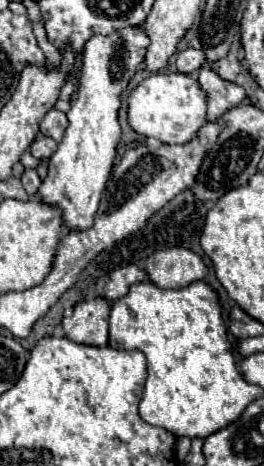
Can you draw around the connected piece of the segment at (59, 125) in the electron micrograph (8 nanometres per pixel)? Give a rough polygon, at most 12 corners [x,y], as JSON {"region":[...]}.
{"region":[[54,108],[40,122],[44,136],[62,140],[68,118]]}

